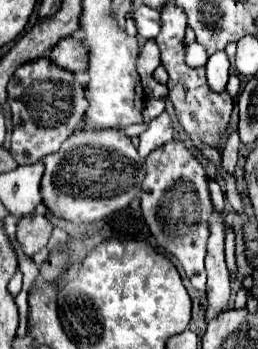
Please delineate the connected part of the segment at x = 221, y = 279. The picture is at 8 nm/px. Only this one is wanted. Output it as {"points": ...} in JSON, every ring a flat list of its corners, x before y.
{"points":[[214,211,210,221,210,239,208,239,208,255,206,255,206,325,228,309,230,303,230,273,224,263,224,225,220,215]]}

